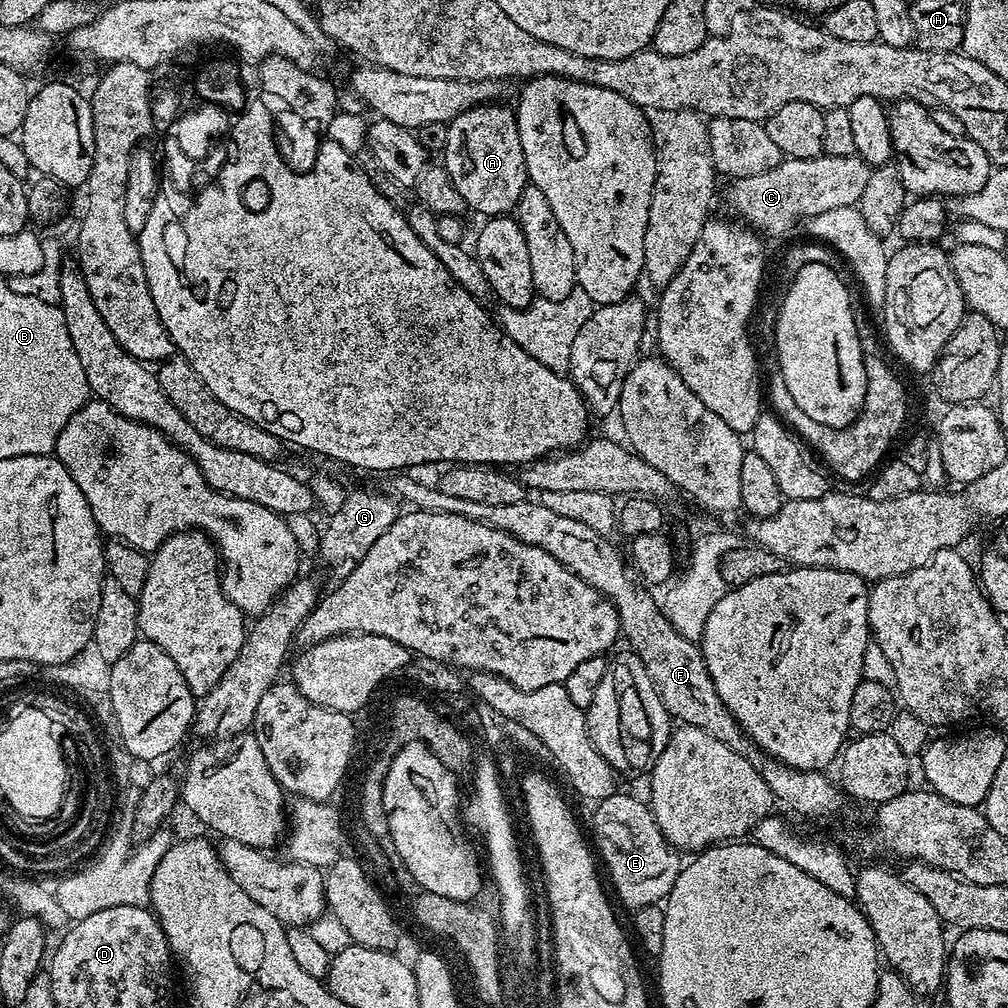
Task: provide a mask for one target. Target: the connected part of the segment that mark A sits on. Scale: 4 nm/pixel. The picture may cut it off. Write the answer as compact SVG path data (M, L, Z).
M504 102L479 104L458 114L458 118L449 120L447 125L442 163L454 182L454 190L462 194L469 209L481 212L481 217L511 213L522 198L522 190L530 184L515 111Z

